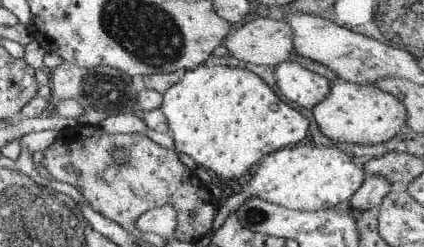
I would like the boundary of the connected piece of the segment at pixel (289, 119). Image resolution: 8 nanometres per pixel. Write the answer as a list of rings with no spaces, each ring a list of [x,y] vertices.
[[[202,66],[186,71],[183,78],[163,94],[160,110],[168,120],[175,150],[190,156],[198,166],[210,168],[220,176],[221,182],[230,182],[235,186],[236,180],[248,173],[252,174],[266,155],[286,146],[293,147],[309,134],[307,118],[283,102],[258,75],[234,66]]]

